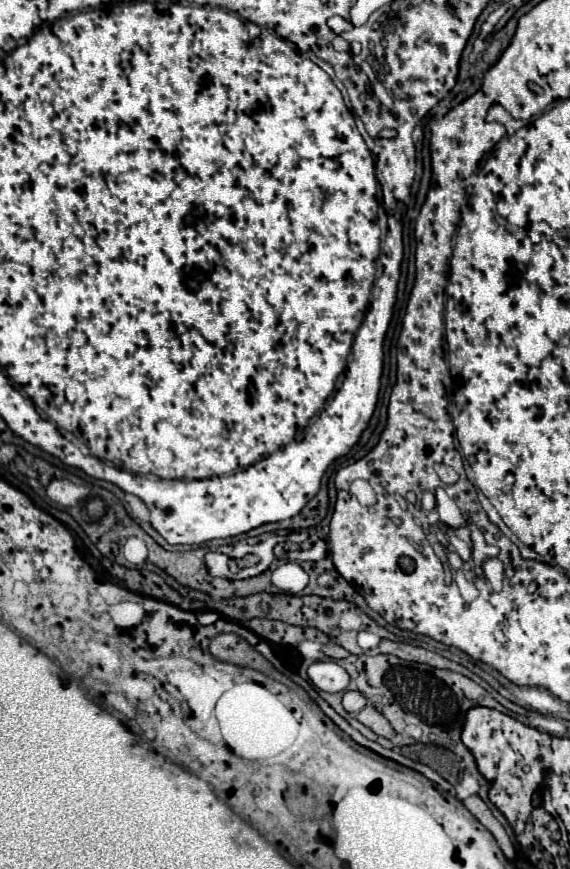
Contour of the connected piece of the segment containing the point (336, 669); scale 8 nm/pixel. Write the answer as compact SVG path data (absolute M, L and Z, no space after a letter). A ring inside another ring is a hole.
M316 661L308 667L308 677L316 685L316 689L326 693L346 690L350 677L348 673L334 661Z

